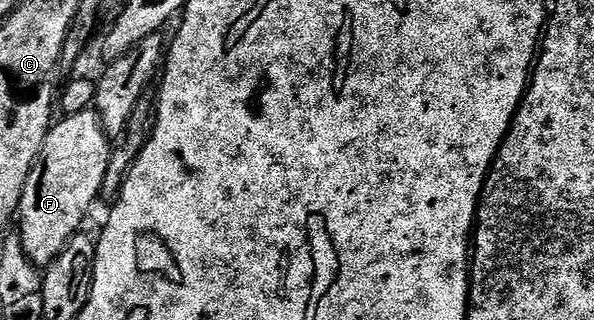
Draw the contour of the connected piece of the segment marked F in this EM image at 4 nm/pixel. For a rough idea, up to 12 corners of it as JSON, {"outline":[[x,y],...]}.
{"outline":[[63,115],[28,174],[17,239],[39,270],[83,231],[112,141]]}

